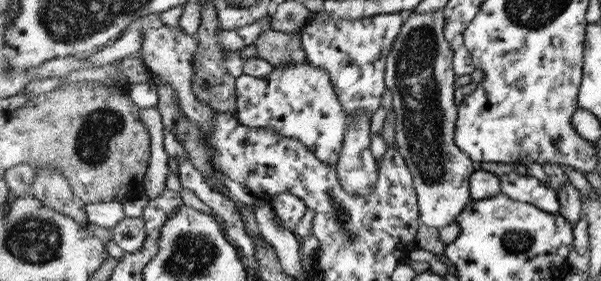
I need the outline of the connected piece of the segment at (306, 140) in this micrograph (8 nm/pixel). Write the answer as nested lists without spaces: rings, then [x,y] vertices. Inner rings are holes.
[[[290,62],[275,66],[271,76],[259,79],[241,75],[237,82],[240,121],[253,128],[267,128],[289,138],[296,138],[308,150],[316,152],[317,159],[336,166],[341,153],[349,116],[343,110],[331,85],[329,73],[304,62]]]

